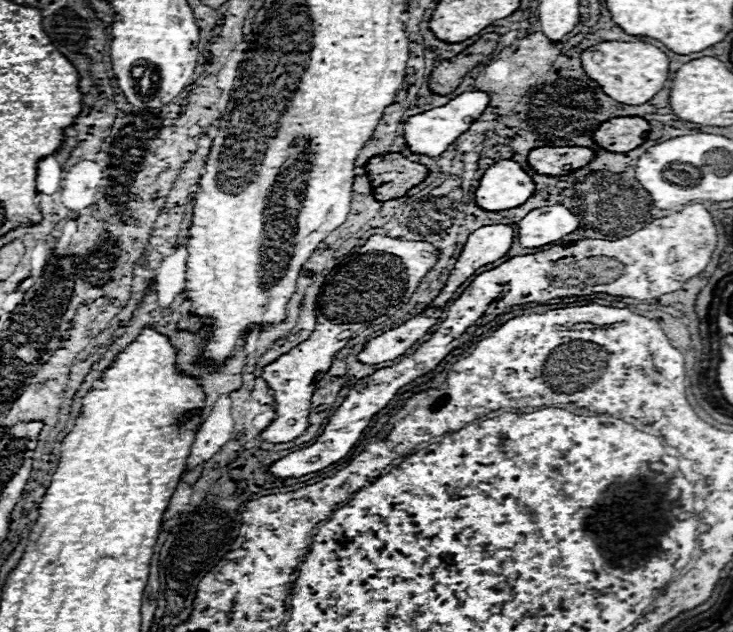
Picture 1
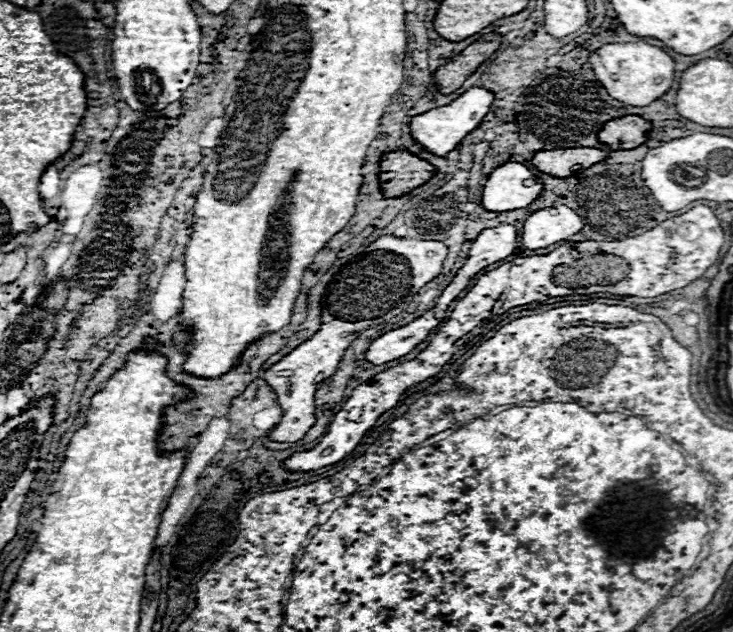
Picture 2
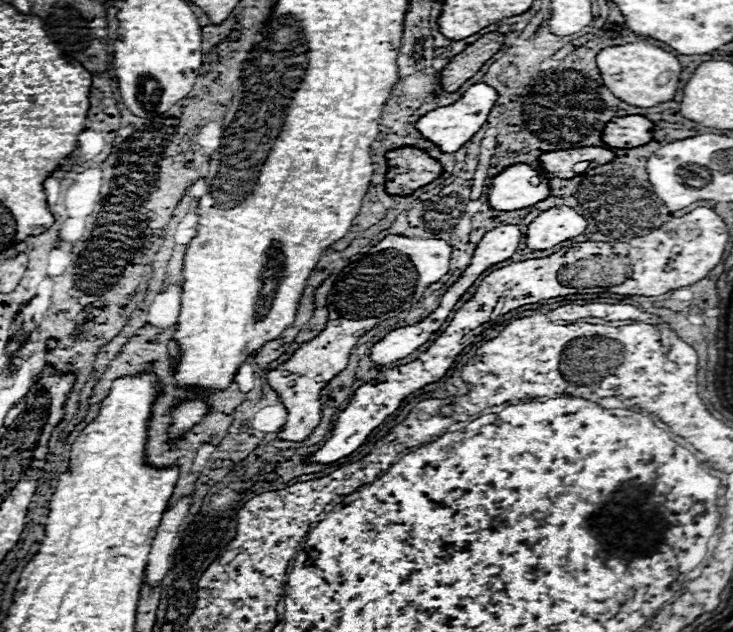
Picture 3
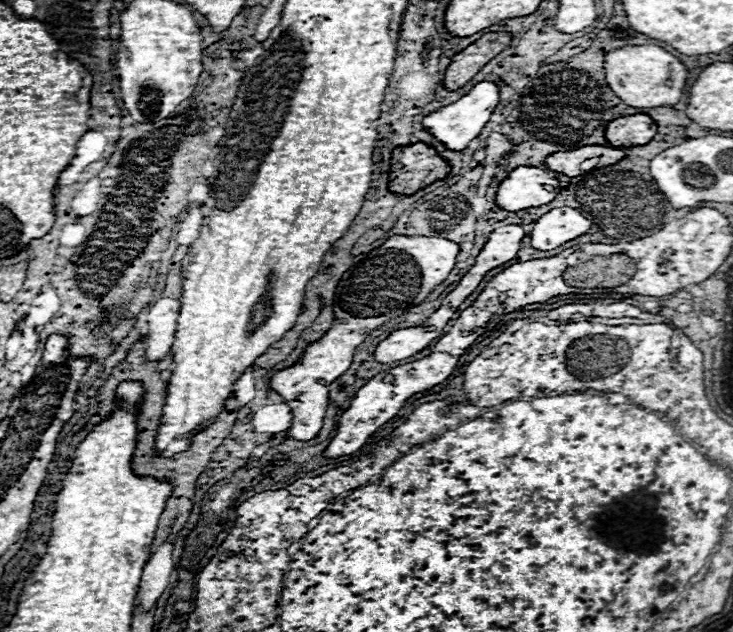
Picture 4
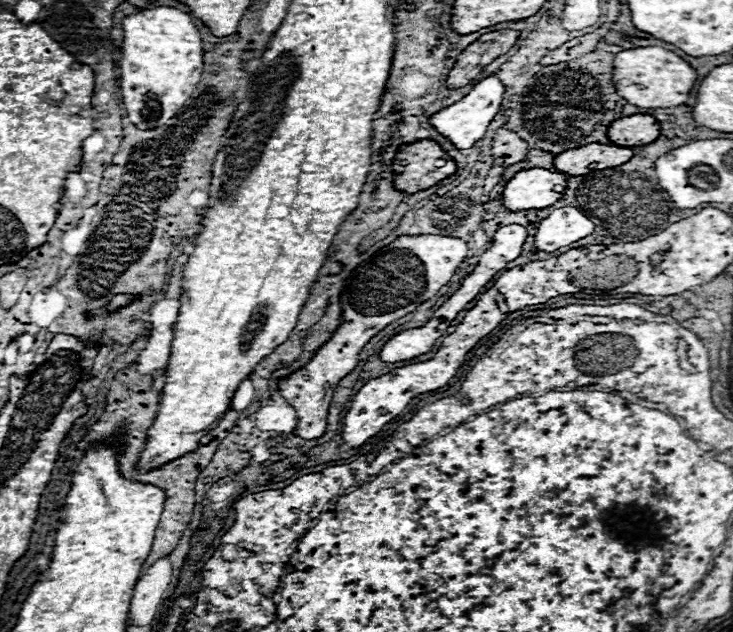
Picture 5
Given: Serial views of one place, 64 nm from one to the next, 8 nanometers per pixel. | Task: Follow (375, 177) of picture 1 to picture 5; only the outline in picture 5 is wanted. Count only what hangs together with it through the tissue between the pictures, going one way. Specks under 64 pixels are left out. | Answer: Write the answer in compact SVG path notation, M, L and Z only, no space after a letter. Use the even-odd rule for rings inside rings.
M418 140L412 144L404 144L398 148L394 160L392 160L392 184L396 190L400 192L420 192L426 190L434 184L438 184L440 180L448 178L450 174L456 172L456 162L434 142L434 140ZM436 160L444 160L444 166L436 166Z

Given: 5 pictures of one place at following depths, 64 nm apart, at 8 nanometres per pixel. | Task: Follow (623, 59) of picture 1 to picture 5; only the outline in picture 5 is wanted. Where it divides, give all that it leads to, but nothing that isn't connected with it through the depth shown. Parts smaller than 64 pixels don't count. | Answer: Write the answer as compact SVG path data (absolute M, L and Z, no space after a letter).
M644 46L622 50L614 56L614 88L618 96L626 98L632 106L640 108L672 108L688 100L688 94L696 82L696 72L674 52L660 46Z

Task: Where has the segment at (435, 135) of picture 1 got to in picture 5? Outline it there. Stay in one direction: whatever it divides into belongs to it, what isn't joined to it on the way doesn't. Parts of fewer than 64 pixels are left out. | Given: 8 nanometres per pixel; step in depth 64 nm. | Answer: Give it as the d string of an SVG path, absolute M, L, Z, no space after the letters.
M494 76L484 78L484 80L480 80L480 82L470 90L470 94L466 94L462 100L454 102L454 104L442 108L440 112L432 114L432 116L428 118L428 122L430 122L430 126L434 126L444 138L448 138L458 150L468 150L468 148L472 148L472 144L474 144L476 140L480 140L480 138L484 136L488 124L490 124L492 118L498 114L500 104L502 104L502 94L504 94L504 84L502 84L498 78L494 78Z

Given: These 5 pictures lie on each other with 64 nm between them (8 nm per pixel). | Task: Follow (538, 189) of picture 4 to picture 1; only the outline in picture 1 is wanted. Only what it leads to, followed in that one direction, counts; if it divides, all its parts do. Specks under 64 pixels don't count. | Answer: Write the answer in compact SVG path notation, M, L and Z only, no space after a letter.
M500 160L484 170L474 198L478 208L498 212L524 204L532 196L532 192L534 182L518 166L518 162Z

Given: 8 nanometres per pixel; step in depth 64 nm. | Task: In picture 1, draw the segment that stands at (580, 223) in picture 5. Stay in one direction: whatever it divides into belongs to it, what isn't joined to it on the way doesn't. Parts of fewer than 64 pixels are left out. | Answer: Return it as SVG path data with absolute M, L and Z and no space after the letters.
M542 206L530 210L518 224L518 242L524 248L552 244L566 234L578 230L578 218L564 206Z

